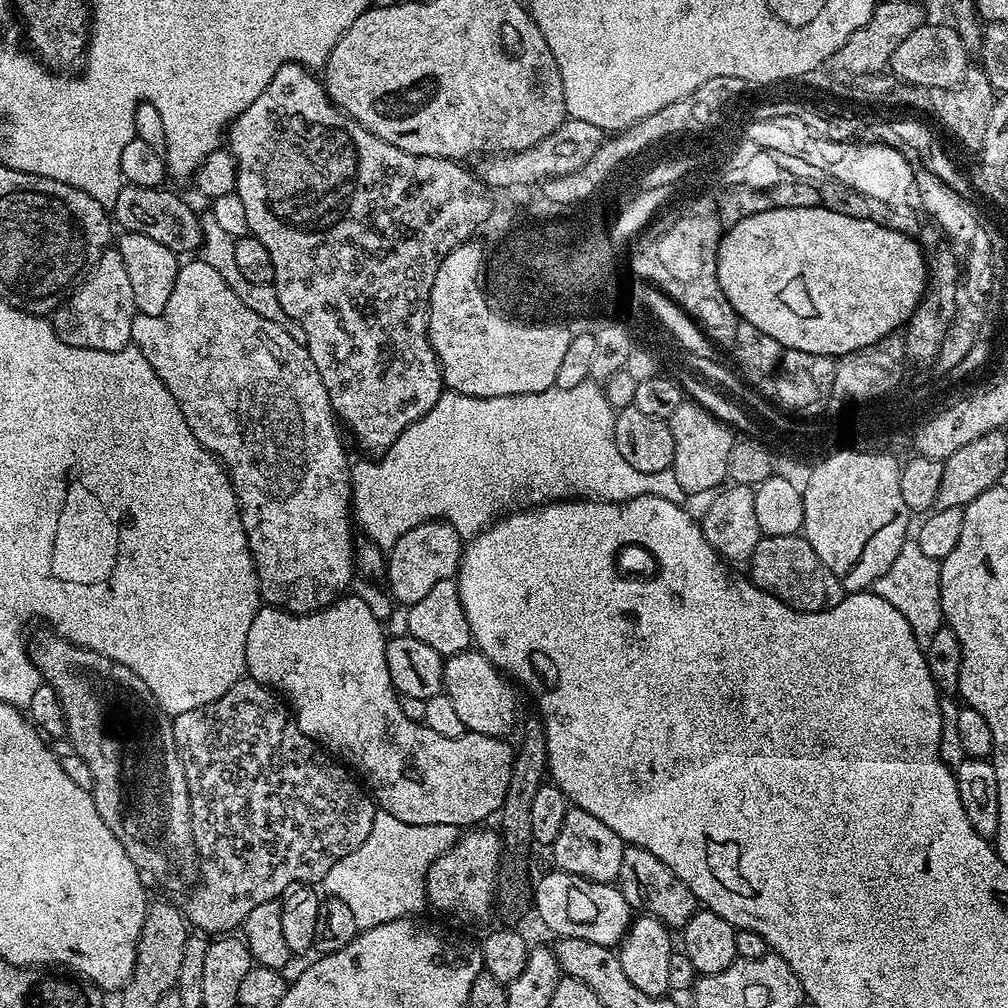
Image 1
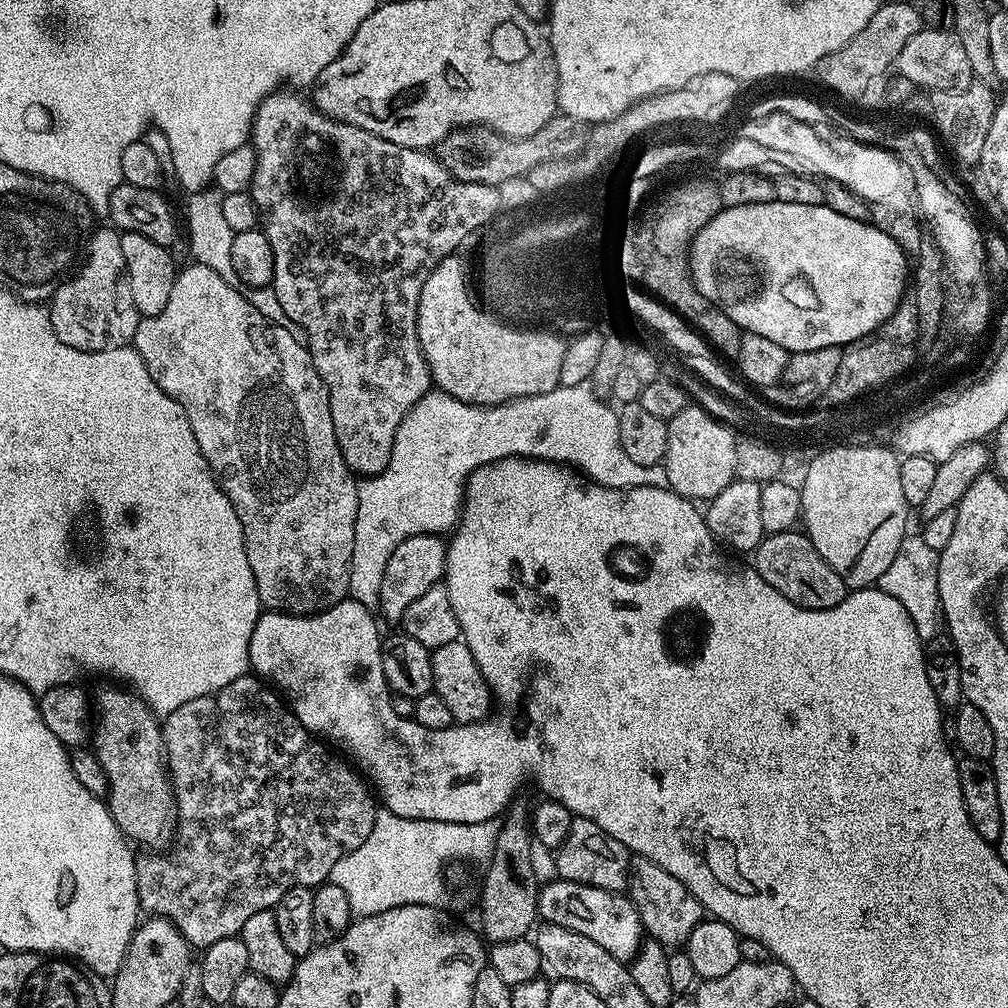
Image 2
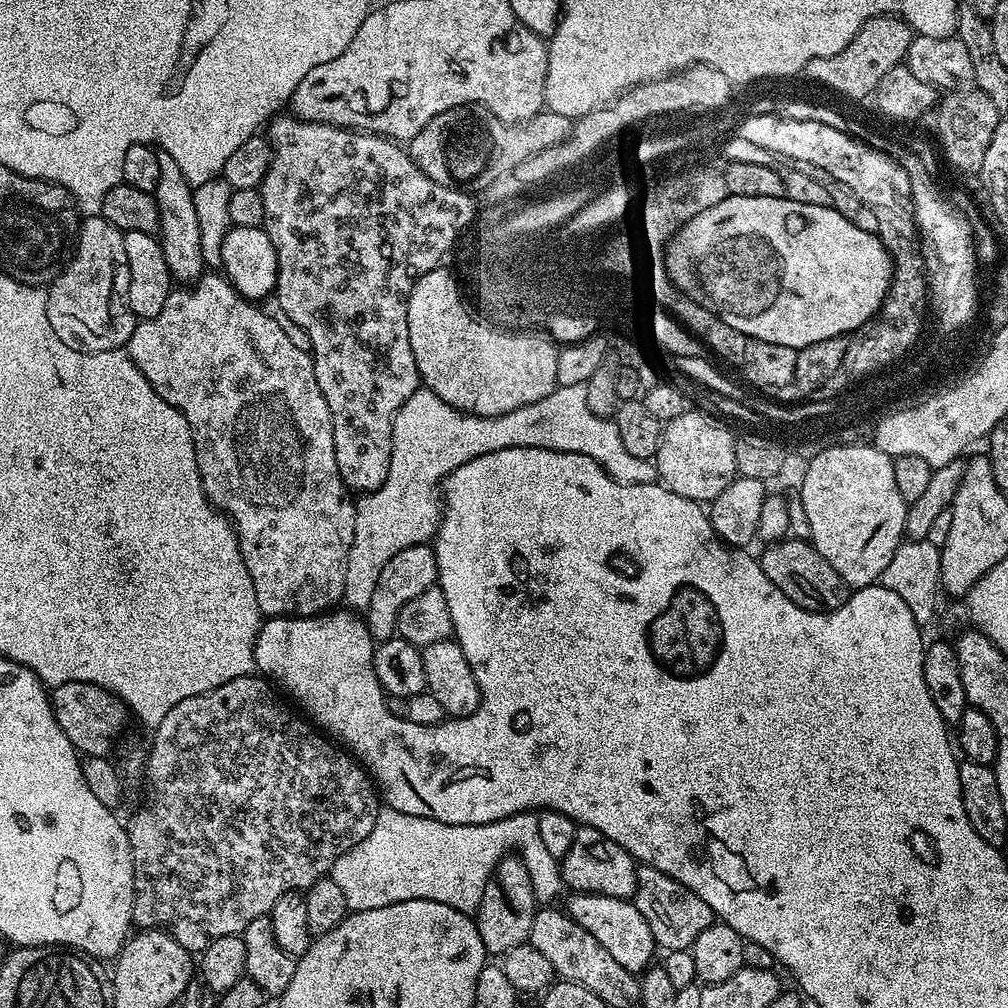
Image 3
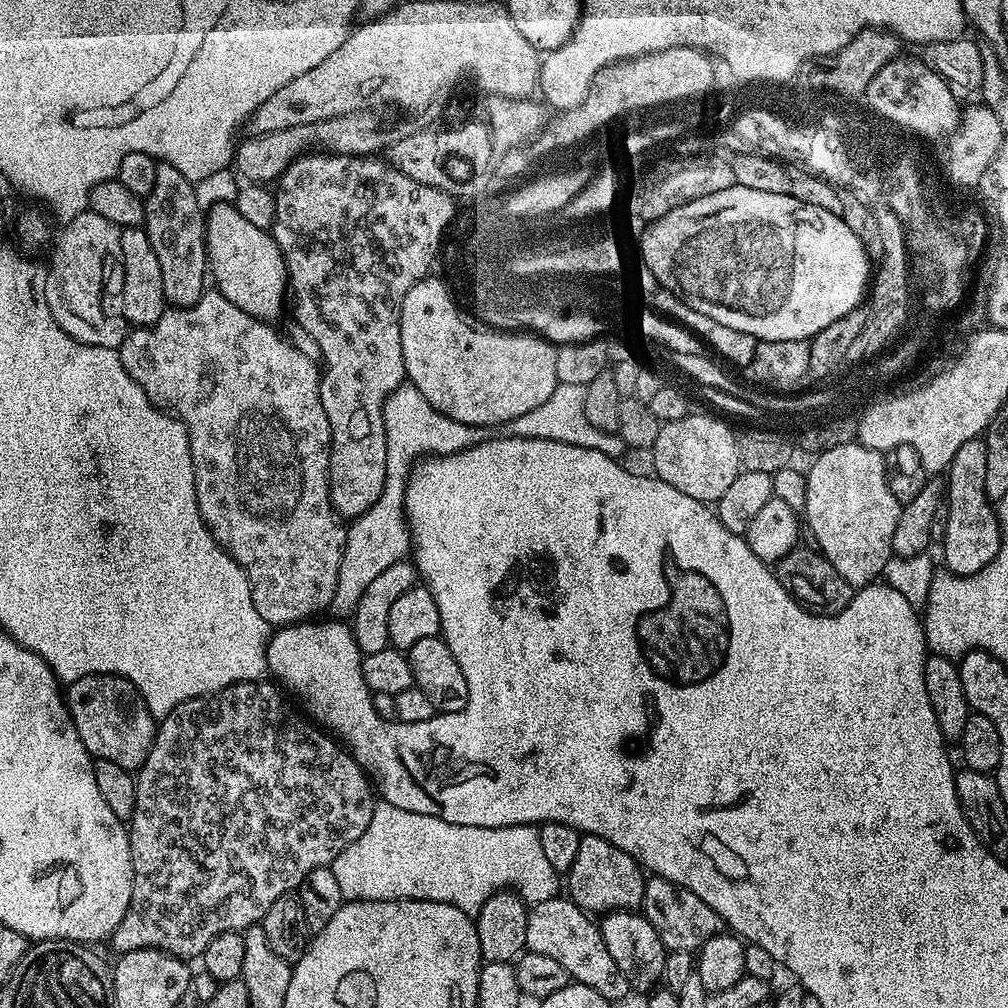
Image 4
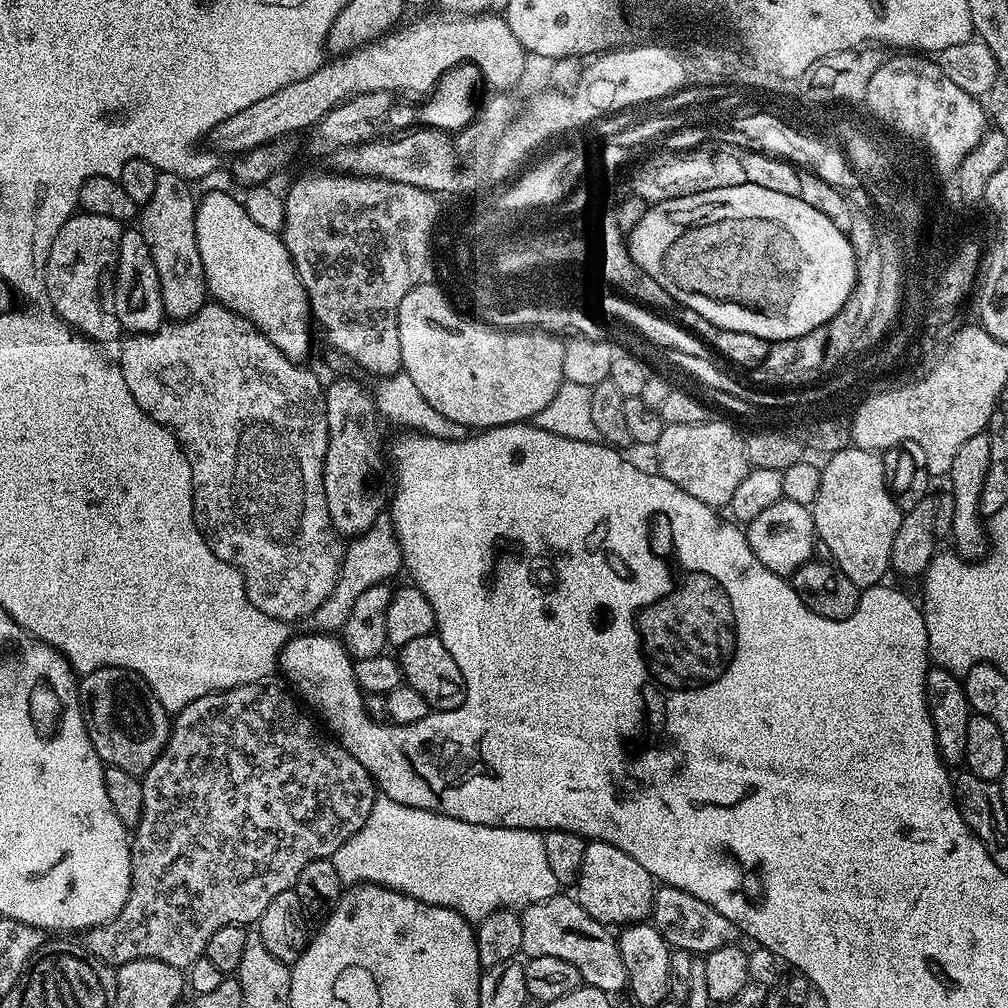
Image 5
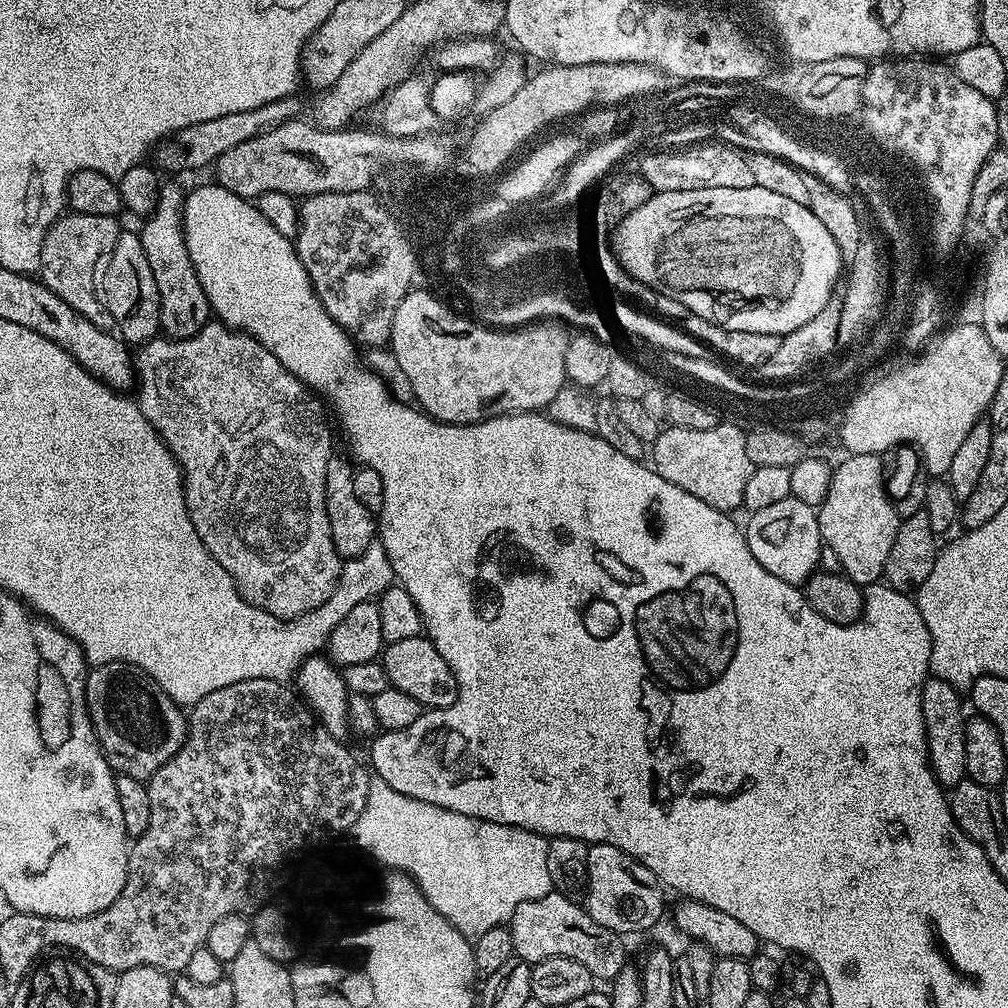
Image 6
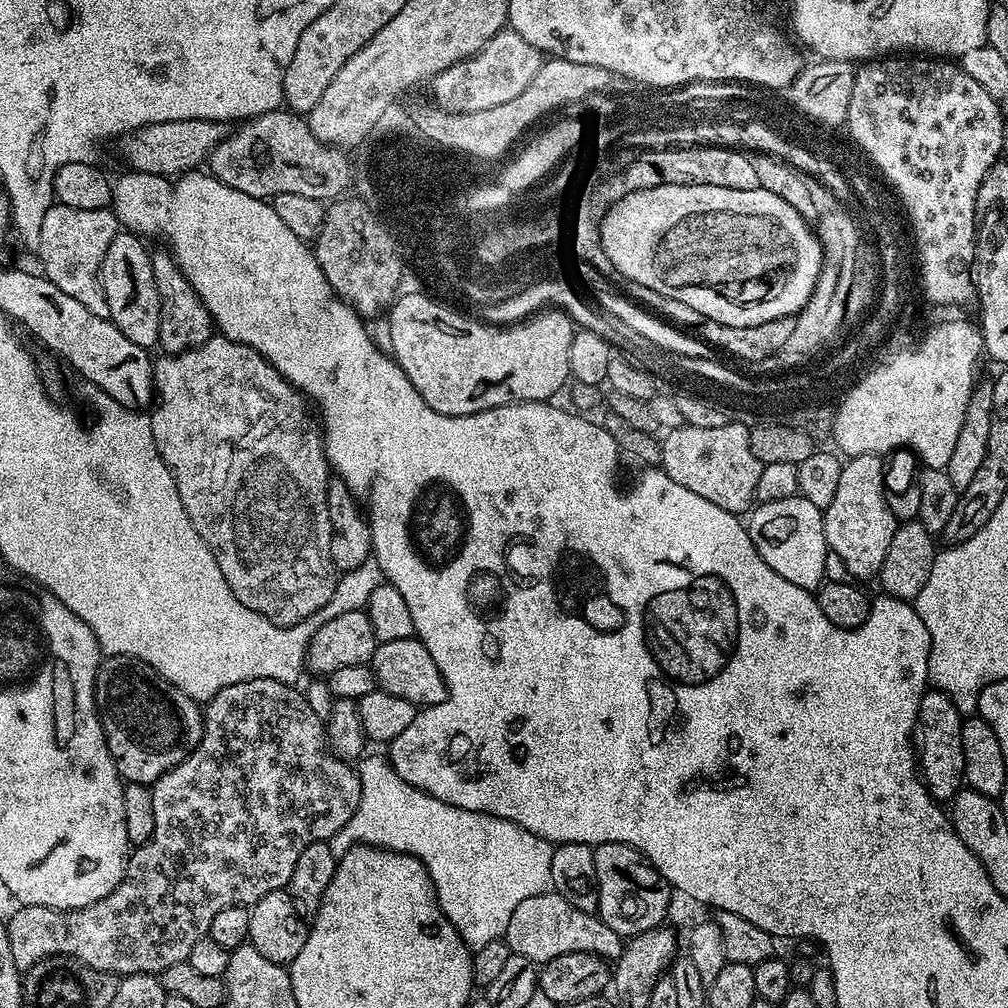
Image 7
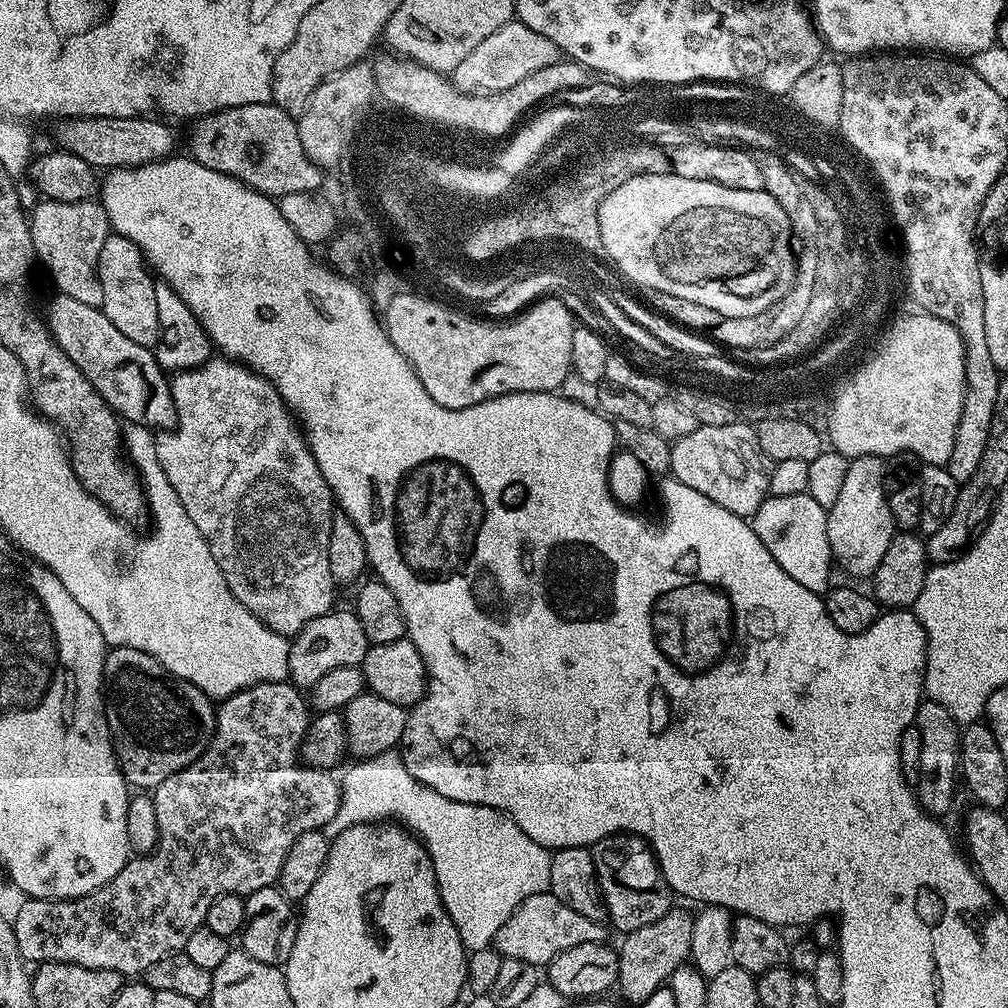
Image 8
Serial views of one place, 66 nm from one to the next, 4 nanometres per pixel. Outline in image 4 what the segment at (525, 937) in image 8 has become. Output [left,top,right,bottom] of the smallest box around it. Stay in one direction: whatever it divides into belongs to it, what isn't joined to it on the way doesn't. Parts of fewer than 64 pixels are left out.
[524,894,630,1002]

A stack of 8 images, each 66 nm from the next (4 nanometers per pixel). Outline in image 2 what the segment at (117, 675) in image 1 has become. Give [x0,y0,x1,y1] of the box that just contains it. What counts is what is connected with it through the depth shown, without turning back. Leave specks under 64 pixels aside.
[90,688,177,850]

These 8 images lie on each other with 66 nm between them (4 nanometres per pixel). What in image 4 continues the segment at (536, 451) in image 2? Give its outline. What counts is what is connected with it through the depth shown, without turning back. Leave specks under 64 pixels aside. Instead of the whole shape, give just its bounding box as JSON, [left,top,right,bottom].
[331,382,626,617]

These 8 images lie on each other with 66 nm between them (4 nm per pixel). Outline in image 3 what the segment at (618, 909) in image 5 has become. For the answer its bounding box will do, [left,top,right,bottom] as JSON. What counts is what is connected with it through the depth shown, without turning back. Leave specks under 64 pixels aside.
[560,827,637,900]

